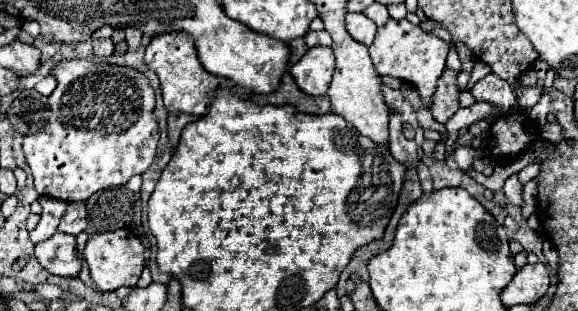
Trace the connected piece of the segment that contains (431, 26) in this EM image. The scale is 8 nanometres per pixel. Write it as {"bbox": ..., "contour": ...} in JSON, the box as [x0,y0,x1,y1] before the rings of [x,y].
{"bbox":[420,19,452,41],"contour":[[[426,19],[426,21],[422,21],[420,23],[420,27],[424,29],[424,31],[428,31],[428,33],[434,33],[434,35],[438,35],[440,39],[444,39],[444,41],[452,41],[452,37],[450,37],[450,33],[438,23],[438,21],[432,21],[432,19]]]}

